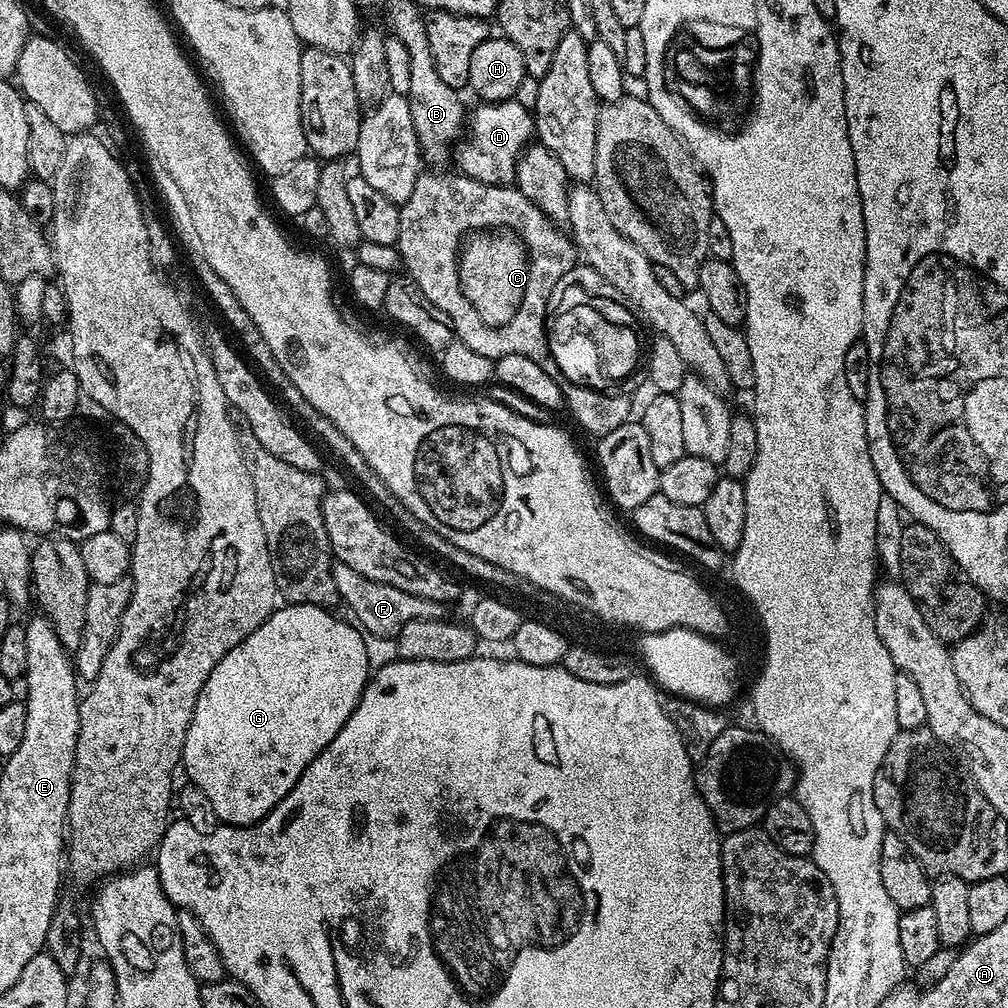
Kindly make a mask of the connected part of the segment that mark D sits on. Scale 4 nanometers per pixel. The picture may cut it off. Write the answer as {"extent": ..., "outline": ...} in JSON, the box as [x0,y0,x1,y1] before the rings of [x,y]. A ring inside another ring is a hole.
{"extent":[454,98,534,185],"outline":[[[515,98],[510,100],[498,100],[495,102],[477,103],[477,108],[470,112],[470,132],[472,128],[472,137],[468,144],[460,142],[454,148],[454,164],[456,164],[463,175],[469,176],[472,180],[477,180],[483,184],[503,184],[511,185],[516,178],[516,163],[524,153],[525,148],[534,140],[534,116],[522,102]]]}

